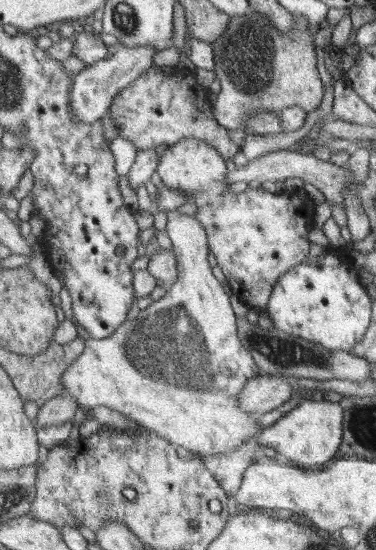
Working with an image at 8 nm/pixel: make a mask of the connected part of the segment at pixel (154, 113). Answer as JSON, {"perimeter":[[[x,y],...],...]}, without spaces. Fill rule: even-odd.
{"perimeter":[[[153,65],[114,97],[107,116],[120,127],[120,136],[132,141],[138,151],[151,150],[163,143],[170,146],[183,138],[195,138],[212,144],[225,159],[234,159],[238,146],[229,137],[227,130],[213,119],[210,105],[208,89],[195,81],[195,77],[189,73],[179,73],[175,67],[160,68]]]}

